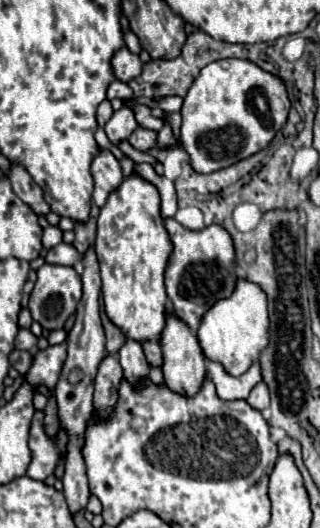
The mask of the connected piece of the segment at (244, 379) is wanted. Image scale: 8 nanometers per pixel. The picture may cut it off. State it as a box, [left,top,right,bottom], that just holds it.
[208,363,262,401]

